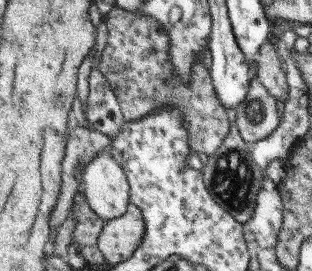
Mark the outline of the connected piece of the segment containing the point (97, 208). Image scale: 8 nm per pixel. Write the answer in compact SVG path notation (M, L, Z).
M110 145L87 164L82 176L83 194L91 208L106 222L123 215L131 202L131 190L128 188L127 177L120 165L118 161L113 160Z

